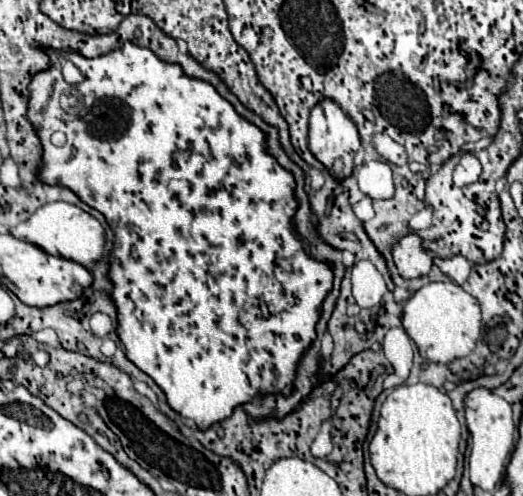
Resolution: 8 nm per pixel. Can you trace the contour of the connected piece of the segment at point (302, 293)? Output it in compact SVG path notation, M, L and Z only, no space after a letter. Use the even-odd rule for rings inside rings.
M128 43L128 45L124 45L122 49L116 49L116 51L108 53L108 55L100 55L100 57L94 57L94 59L86 59L86 57L80 55L80 53L64 53L64 51L62 51L60 55L62 55L64 59L70 59L70 61L82 71L84 81L76 85L76 91L74 91L74 87L64 85L64 81L60 81L60 85L56 85L56 87L52 87L52 83L48 82L46 82L46 85L36 85L38 81L44 81L44 79L46 79L46 73L50 73L50 71L56 73L56 77L62 77L60 67L56 69L56 61L52 61L50 69L36 73L34 79L32 79L32 83L30 83L30 99L27 117L36 129L36 133L43 148L42 160L44 161L42 161L42 165L38 171L38 179L48 185L61 185L60 181L64 181L64 187L72 189L86 205L98 209L98 211L106 217L108 225L110 225L112 231L114 231L114 246L110 254L110 263L112 263L112 265L110 265L109 274L112 283L114 283L114 293L112 293L112 297L114 297L116 307L118 307L118 337L120 337L120 341L122 341L122 345L124 345L124 349L126 349L126 357L128 357L138 369L142 369L144 373L148 373L148 375L162 387L162 391L166 393L168 405L170 405L174 411L178 411L184 419L196 421L200 429L208 429L208 425L212 425L212 423L216 423L216 421L222 421L224 417L228 417L228 413L232 413L232 409L234 409L236 405L242 405L244 401L252 401L252 397L256 397L256 393L260 393L260 389L264 389L264 393L282 393L282 395L288 395L288 393L292 391L292 381L294 381L294 377L296 377L296 363L298 363L298 359L302 357L302 353L310 347L312 339L316 337L314 327L316 327L316 323L318 323L318 319L320 319L320 307L322 307L322 301L324 301L326 293L332 289L332 269L330 269L328 263L320 263L320 261L310 259L310 255L304 251L304 245L298 243L296 235L292 233L292 217L294 217L294 211L296 211L296 199L294 199L294 193L292 193L292 191L294 191L294 177L292 177L286 169L282 169L282 167L276 163L274 157L270 157L270 155L264 151L264 137L266 137L266 135L264 135L258 127L254 127L252 123L248 123L246 119L242 119L242 117L234 111L234 107L232 107L226 99L222 99L222 97L218 95L218 91L216 91L210 83L200 81L200 79L186 77L184 71L180 69L180 65L172 65L172 63L160 61L150 49L142 49L142 47L136 47L136 45ZM64 91L74 91L74 93L80 91L80 97L84 97L84 109L76 109L76 111L70 113L72 105L62 105L62 107L60 107L60 97L56 97L56 93L64 93ZM78 175L90 175L90 189L78 189ZM268 363L272 363L274 369L278 369L278 371L258 371L260 365L262 365L262 369L266 369L264 365L268 365Z

